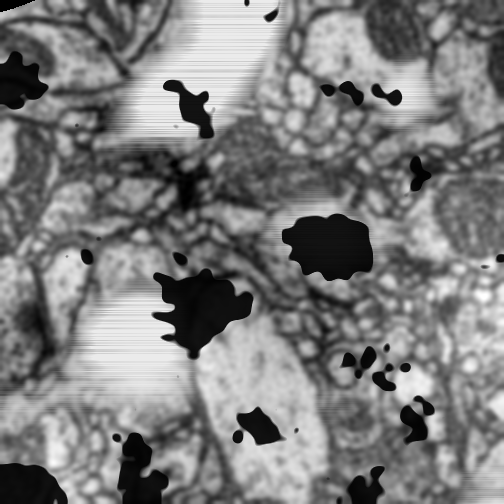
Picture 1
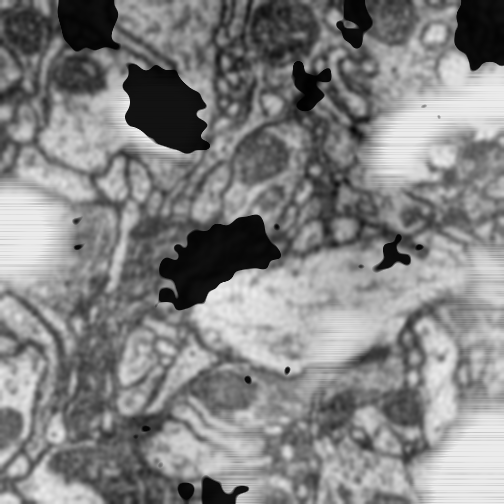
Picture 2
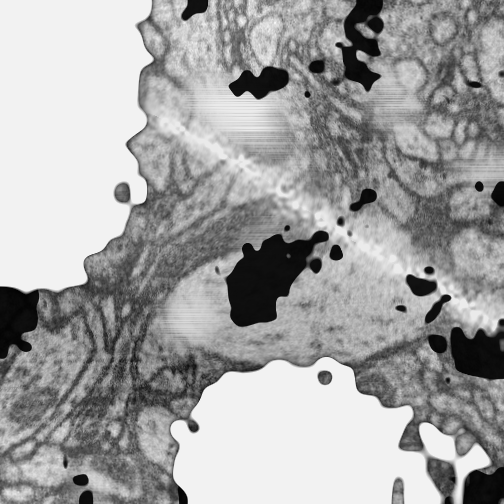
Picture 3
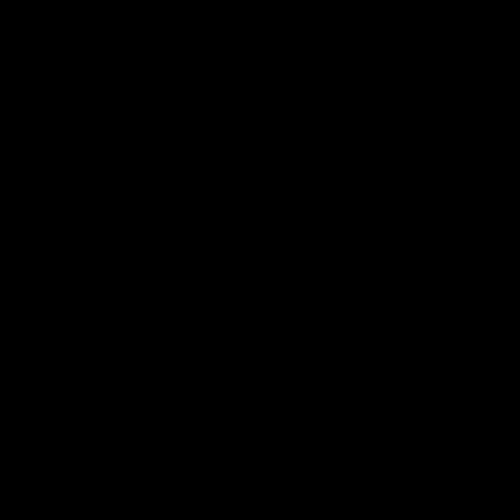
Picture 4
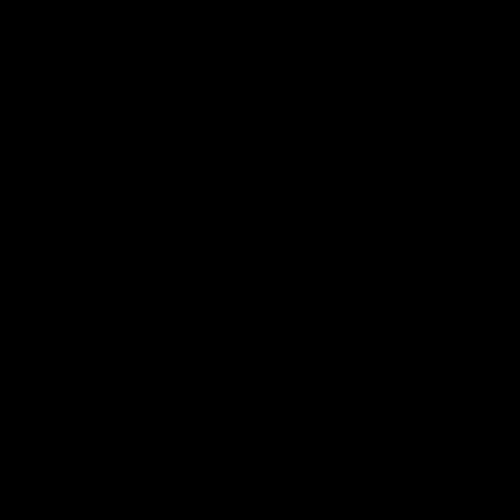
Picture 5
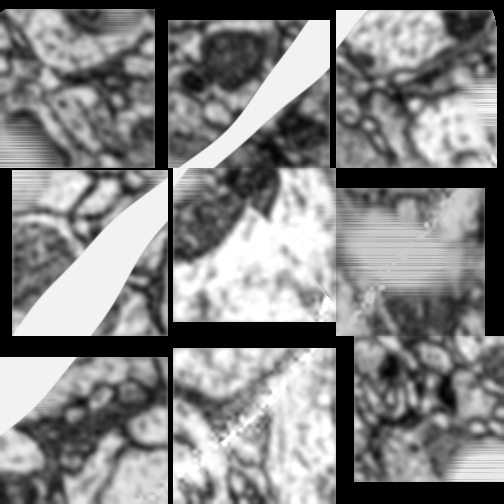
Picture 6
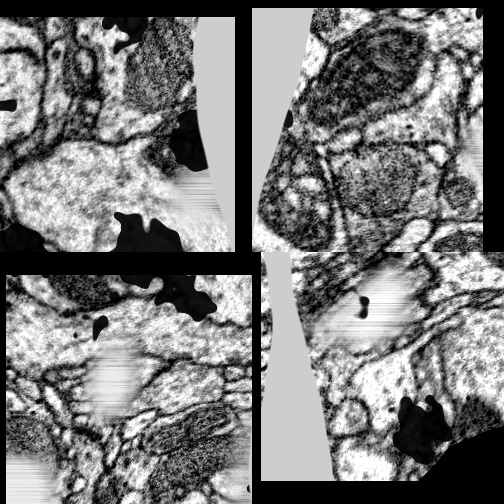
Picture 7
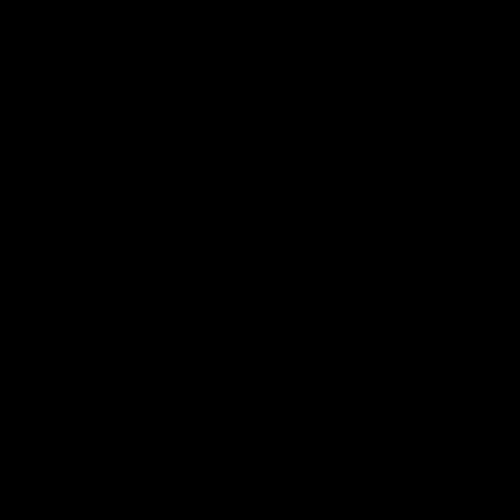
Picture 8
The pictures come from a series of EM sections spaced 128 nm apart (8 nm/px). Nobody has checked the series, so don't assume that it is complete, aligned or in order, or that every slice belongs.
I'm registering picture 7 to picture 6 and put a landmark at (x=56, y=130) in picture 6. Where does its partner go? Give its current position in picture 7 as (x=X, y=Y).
(x=377, y=103)

